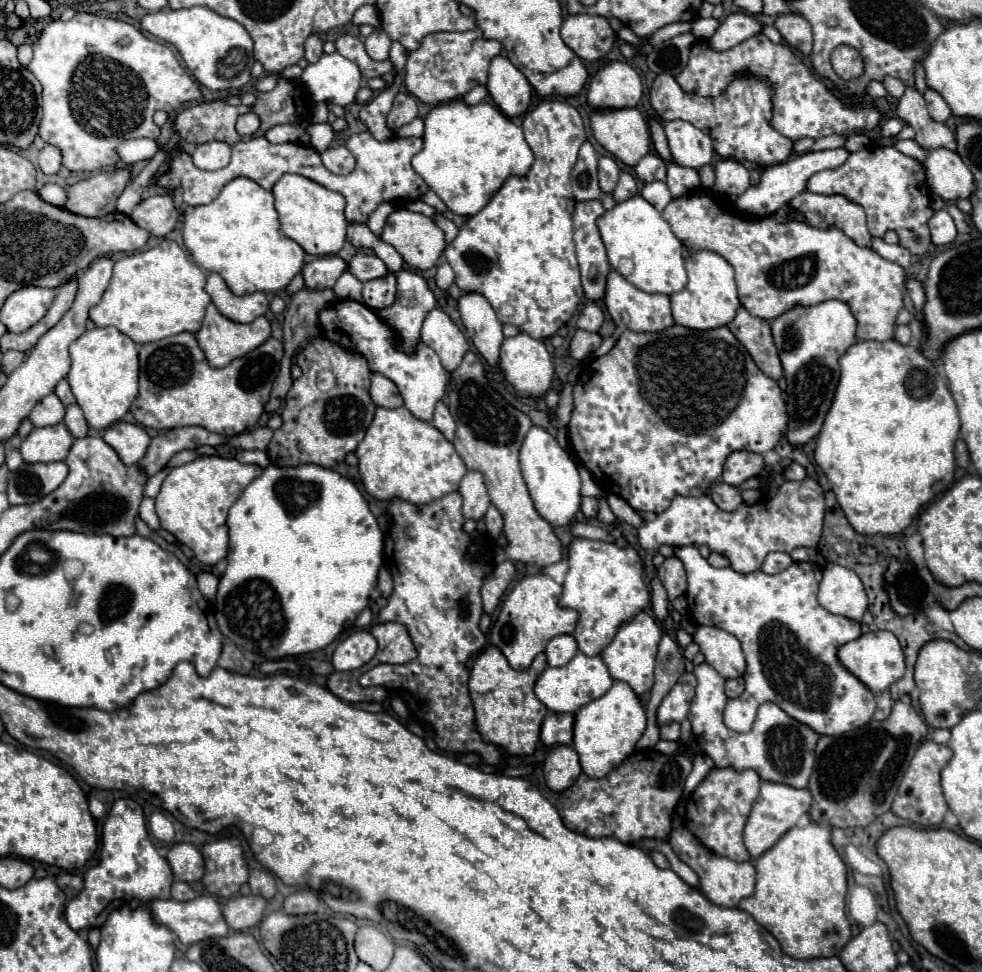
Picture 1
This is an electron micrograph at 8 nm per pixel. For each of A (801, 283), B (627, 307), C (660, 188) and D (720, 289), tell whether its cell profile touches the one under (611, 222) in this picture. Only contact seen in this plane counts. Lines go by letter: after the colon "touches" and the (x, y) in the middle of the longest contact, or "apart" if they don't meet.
A: touches (671, 229)
B: touches (636, 286)
C: touches (649, 202)
D: touches (686, 279)

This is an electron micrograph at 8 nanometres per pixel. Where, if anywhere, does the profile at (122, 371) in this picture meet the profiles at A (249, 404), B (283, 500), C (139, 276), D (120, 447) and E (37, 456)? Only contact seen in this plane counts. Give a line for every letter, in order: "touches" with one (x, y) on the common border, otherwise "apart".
A: touches (138, 378)
B: apart
C: touches (119, 332)
D: touches (112, 424)
E: apart

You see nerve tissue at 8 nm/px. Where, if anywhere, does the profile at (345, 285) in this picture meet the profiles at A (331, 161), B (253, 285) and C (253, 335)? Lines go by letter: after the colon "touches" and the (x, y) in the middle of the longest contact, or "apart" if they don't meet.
A: apart
B: apart
C: apart

